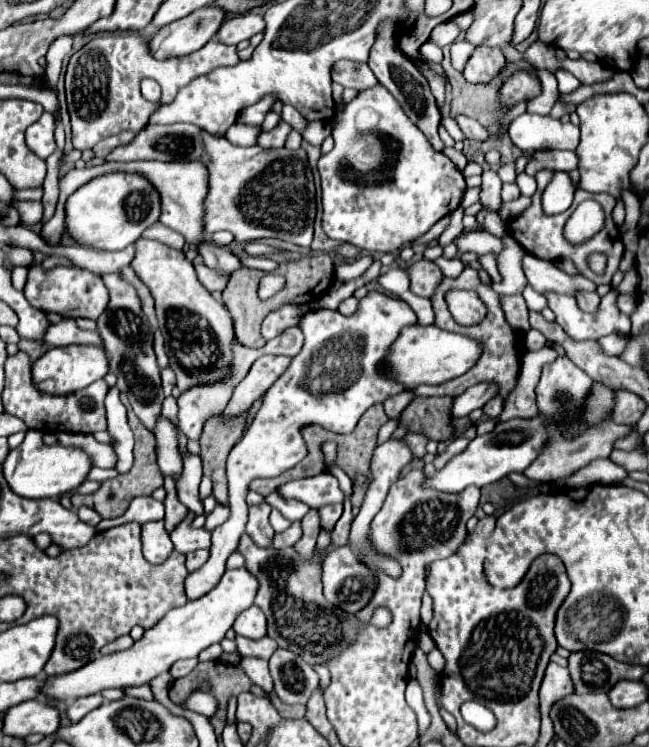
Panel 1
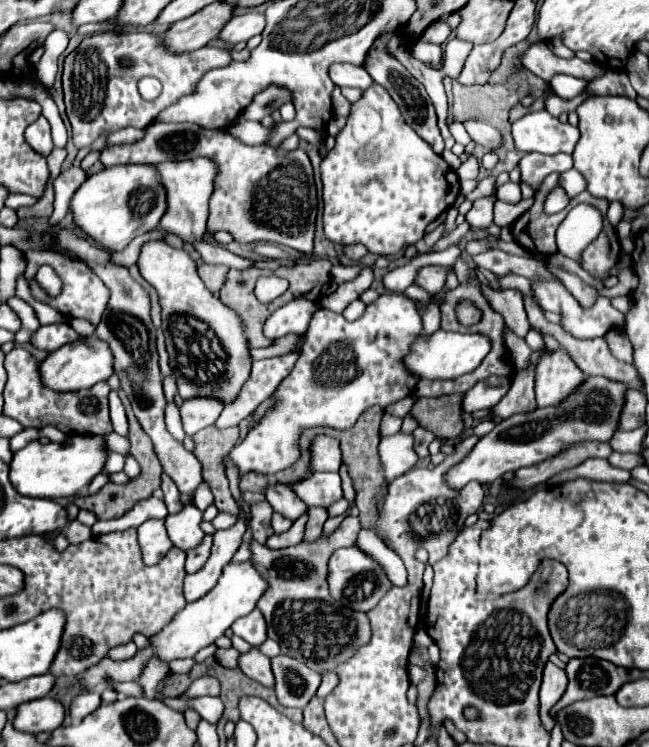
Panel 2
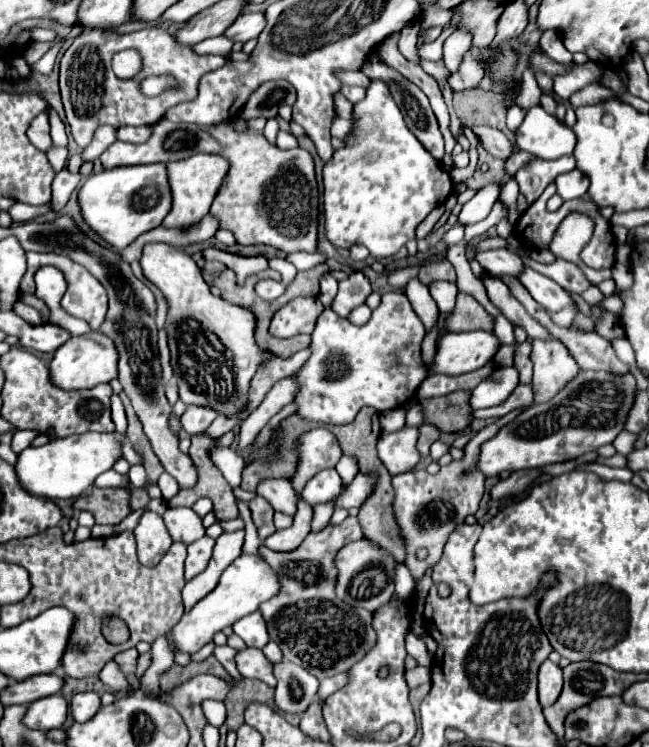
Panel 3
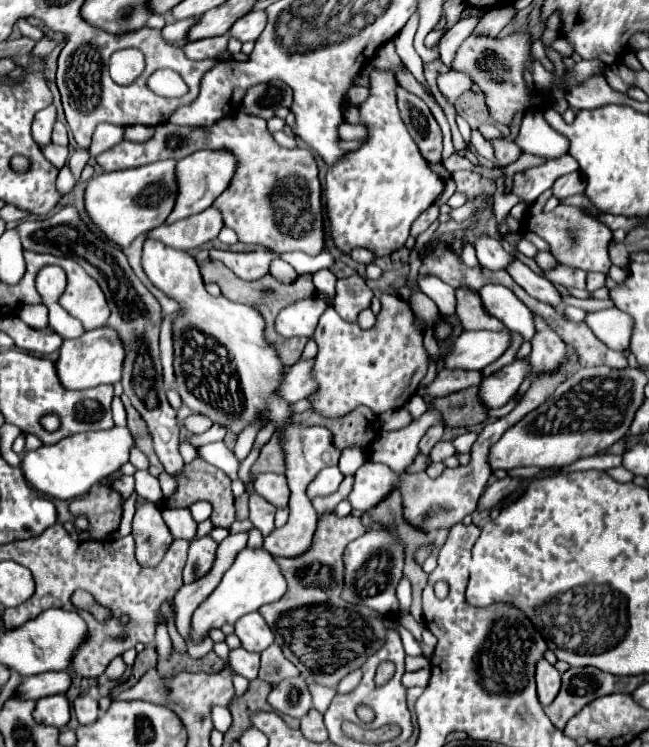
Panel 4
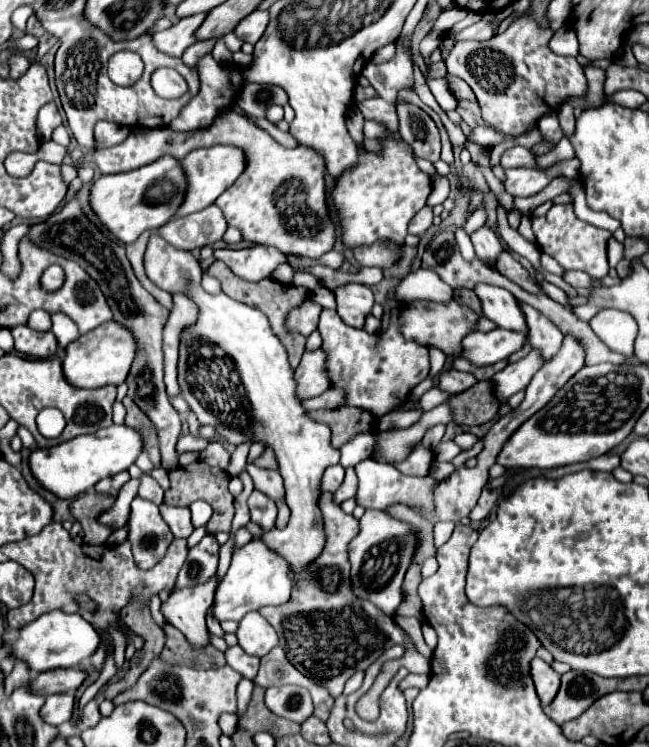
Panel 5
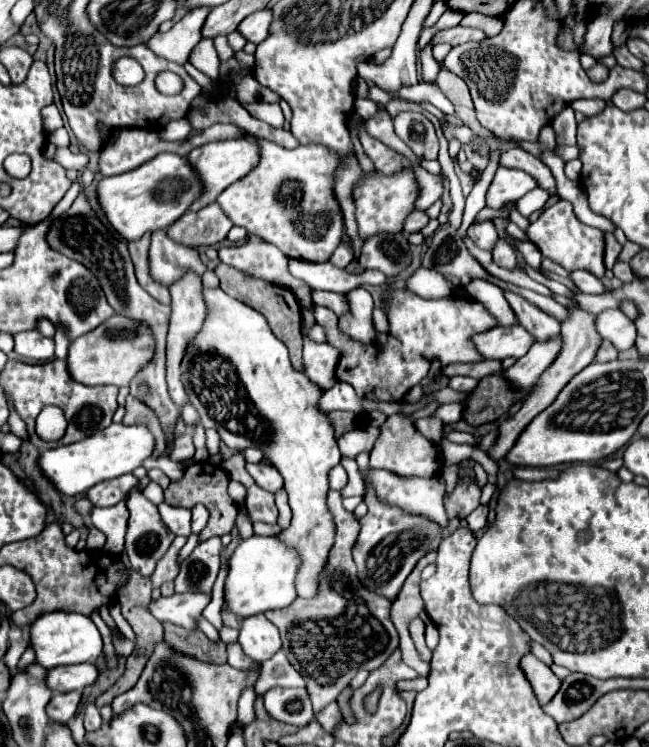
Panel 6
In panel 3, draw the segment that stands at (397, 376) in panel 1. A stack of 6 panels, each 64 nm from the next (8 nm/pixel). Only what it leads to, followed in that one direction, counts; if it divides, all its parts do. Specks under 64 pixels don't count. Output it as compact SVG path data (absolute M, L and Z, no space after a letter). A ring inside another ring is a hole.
M484 330L474 332L448 332L442 334L436 342L436 352L432 364L426 364L426 370L432 374L460 376L472 370L482 368L488 360L494 358L500 342L494 334Z

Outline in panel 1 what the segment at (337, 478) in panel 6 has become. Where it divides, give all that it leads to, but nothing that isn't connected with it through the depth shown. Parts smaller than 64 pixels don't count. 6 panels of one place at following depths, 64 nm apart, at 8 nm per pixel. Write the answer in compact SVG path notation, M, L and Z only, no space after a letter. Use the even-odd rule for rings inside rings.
M318 474L312 478L300 478L282 484L276 490L282 498L296 498L306 502L310 508L344 502L344 494L338 488L338 480L332 474Z

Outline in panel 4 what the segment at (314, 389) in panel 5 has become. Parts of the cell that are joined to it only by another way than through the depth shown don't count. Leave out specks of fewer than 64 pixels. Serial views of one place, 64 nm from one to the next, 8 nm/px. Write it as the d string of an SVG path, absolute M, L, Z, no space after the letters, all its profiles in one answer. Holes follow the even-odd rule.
M300 360L292 368L288 368L284 378L280 380L280 386L276 388L276 396L280 396L286 402L298 402L308 394L312 394L312 386L316 386L316 382L308 378L310 368L312 360Z

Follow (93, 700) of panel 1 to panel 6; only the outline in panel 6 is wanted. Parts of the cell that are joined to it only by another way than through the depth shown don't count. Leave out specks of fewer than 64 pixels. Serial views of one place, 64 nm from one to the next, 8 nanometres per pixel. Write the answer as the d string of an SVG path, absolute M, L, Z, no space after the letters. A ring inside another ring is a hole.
M88 704L86 706L86 714L84 714L84 728L86 730L98 730L102 724L102 718L100 718L100 712L96 708L96 704Z

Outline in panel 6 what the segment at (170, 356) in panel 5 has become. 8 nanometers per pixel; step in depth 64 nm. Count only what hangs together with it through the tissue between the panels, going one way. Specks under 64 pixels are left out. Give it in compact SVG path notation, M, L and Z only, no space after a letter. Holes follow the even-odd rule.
M194 272L184 274L180 278L180 282L176 282L170 288L170 294L172 294L172 318L170 318L168 340L166 340L166 382L168 382L168 392L172 396L172 400L176 402L176 406L182 406L186 402L184 386L180 382L180 362L182 362L182 356L184 356L184 346L188 346L188 342L192 340L196 330L200 330L204 314L206 314L204 300L202 300L200 276L196 276Z

